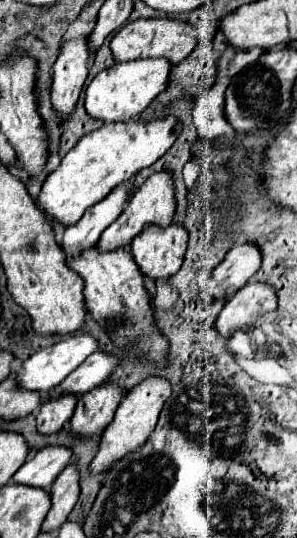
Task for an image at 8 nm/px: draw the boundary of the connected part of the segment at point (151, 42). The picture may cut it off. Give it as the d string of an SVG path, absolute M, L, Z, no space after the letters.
M135 19L129 21L119 29L119 33L111 41L111 51L117 61L133 61L133 59L145 59L145 57L165 57L171 61L171 65L177 65L185 57L191 55L195 49L197 31L193 25L179 21L179 19Z

